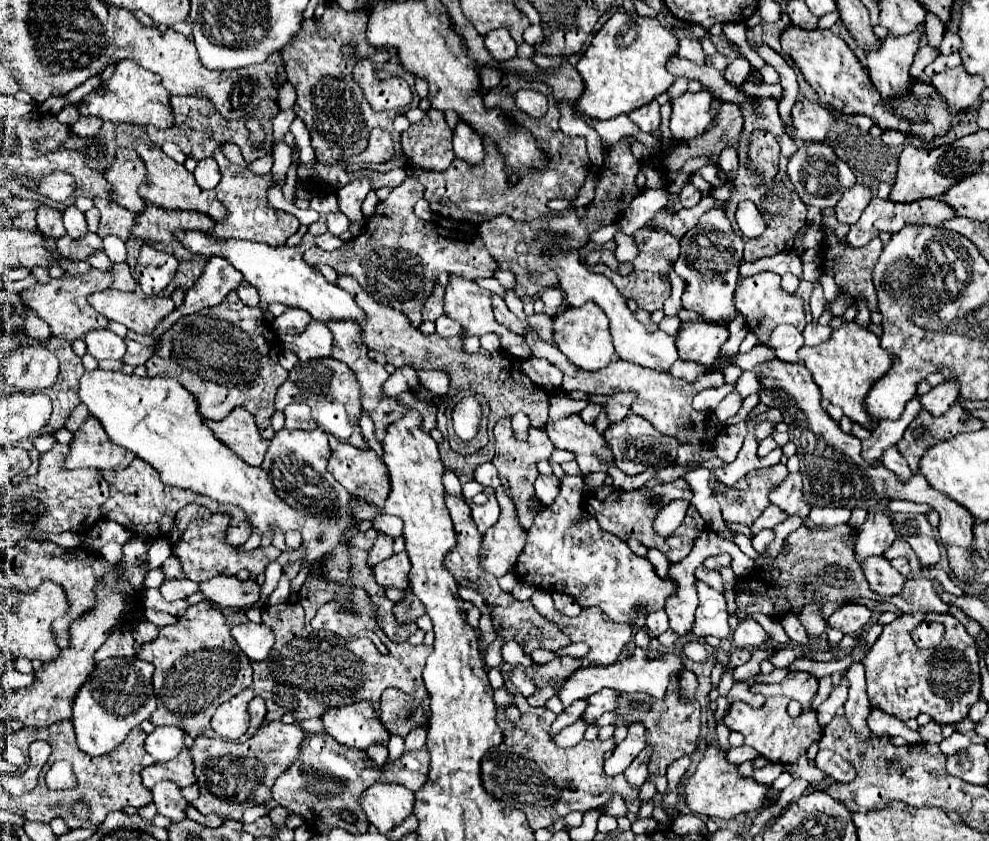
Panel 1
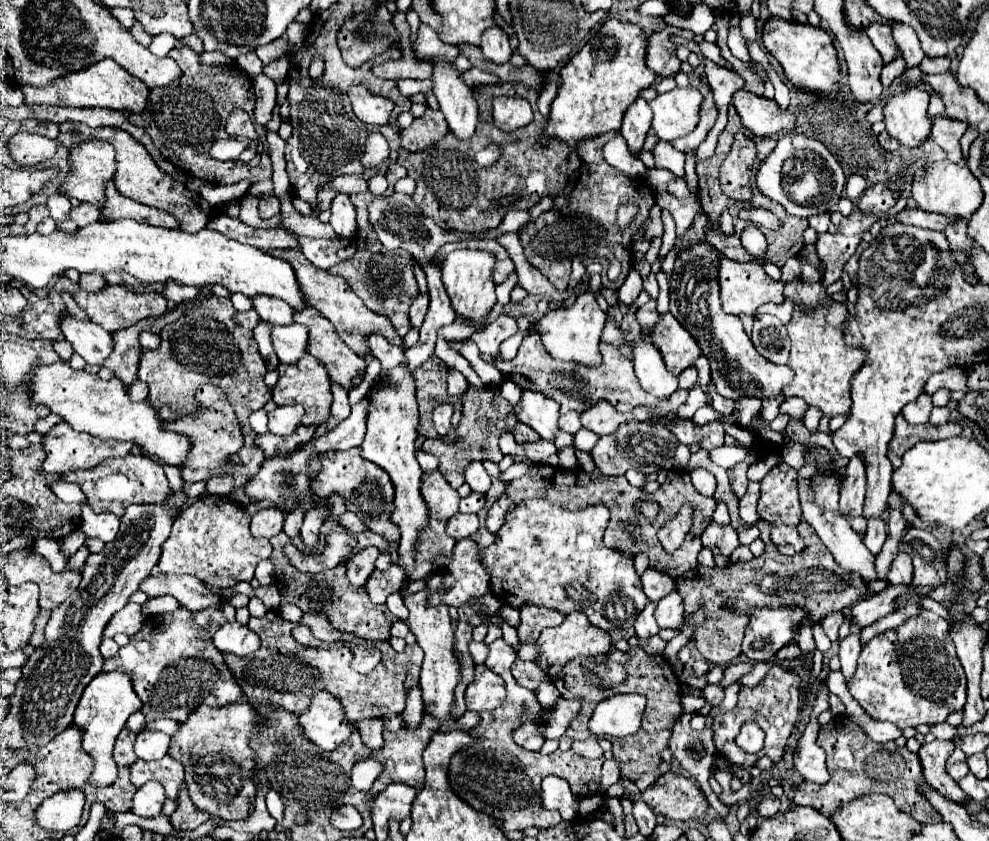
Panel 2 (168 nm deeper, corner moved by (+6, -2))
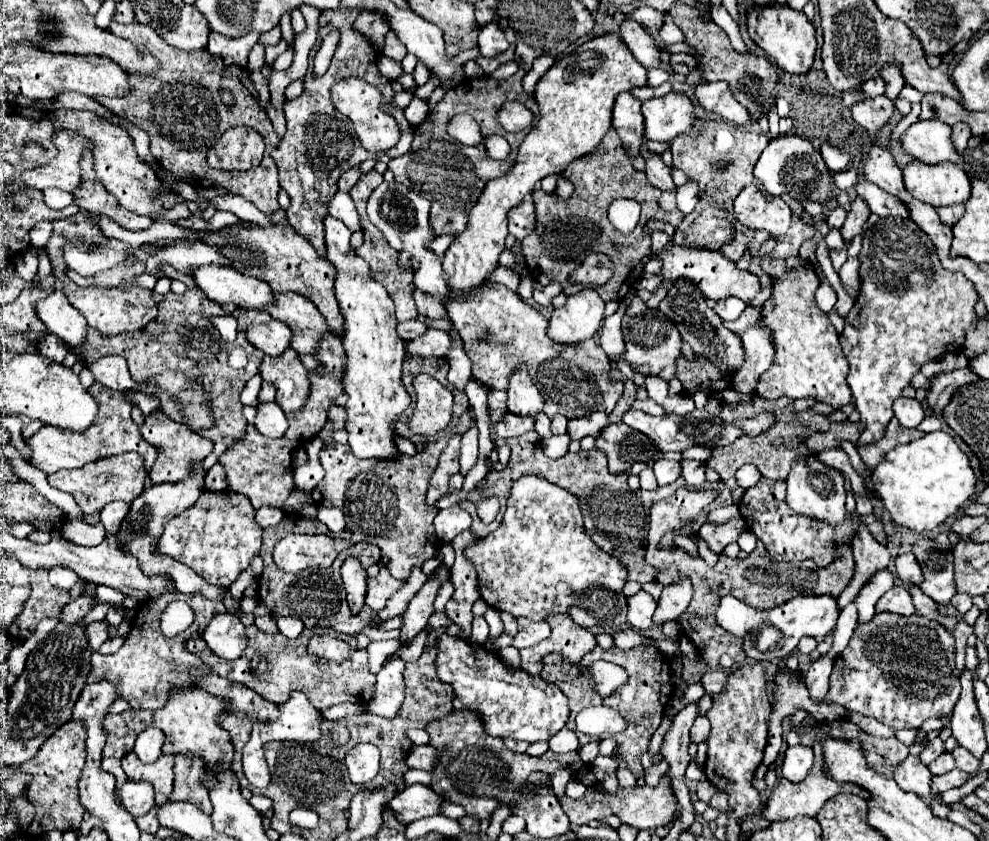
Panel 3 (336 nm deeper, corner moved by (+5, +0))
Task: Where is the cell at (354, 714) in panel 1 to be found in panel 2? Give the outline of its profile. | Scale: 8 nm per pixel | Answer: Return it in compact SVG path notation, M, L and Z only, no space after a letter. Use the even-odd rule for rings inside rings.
M317 692L311 708L299 714L299 722L305 736L323 750L335 750L357 730L357 726L347 720L343 704L329 692Z

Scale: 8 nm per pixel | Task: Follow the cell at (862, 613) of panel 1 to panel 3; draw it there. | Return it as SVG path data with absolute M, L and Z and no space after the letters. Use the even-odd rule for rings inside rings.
M904 586L890 588L876 604L876 612L894 612L902 616L914 614L914 604L910 600L910 592L906 592Z

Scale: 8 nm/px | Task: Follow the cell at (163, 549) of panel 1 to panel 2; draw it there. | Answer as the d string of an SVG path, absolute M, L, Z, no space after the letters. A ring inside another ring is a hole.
M129 602L123 610L119 610L119 612L111 618L109 626L105 628L105 636L111 636L111 638L113 638L113 636L119 634L119 632L123 632L123 634L127 634L127 636L137 634L137 632L141 630L143 622L145 622L143 606L145 606L145 604Z

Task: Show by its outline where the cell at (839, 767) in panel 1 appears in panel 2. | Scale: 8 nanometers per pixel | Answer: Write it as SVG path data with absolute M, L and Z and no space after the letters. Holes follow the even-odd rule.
M811 718L803 736L799 738L799 746L795 750L795 770L809 782L827 782L829 772L825 764L825 750L815 744L819 730L817 718Z

